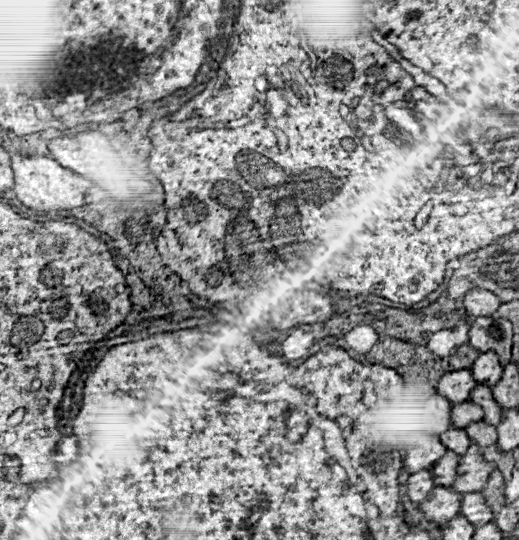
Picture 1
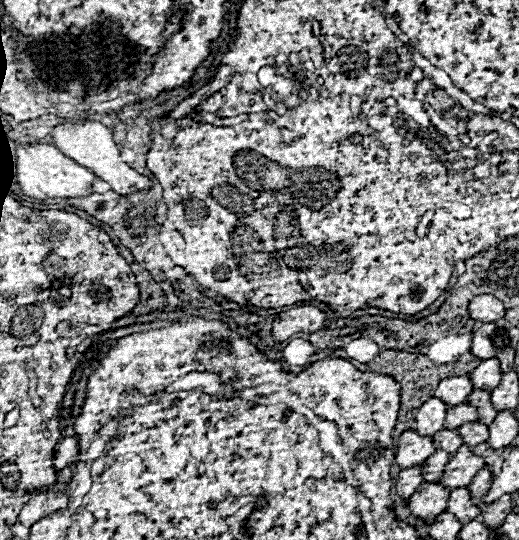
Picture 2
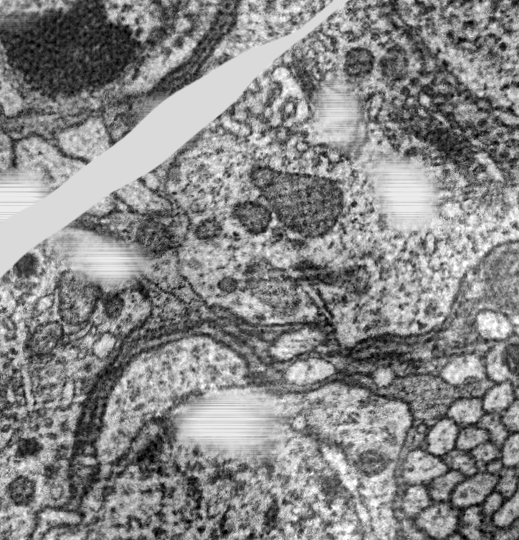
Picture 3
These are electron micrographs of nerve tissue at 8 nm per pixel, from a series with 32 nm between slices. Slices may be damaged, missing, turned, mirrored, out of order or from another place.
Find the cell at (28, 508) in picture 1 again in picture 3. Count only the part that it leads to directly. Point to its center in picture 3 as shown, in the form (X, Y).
(52, 517)

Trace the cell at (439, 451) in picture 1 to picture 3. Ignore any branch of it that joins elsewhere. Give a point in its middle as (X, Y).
(421, 467)

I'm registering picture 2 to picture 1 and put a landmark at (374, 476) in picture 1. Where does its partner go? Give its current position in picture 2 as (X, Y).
(368, 469)

